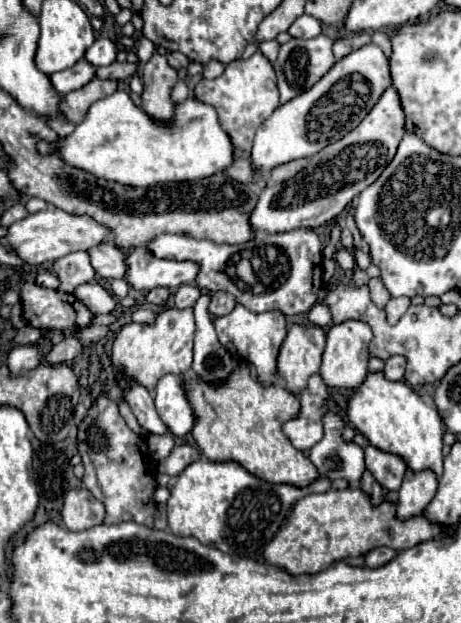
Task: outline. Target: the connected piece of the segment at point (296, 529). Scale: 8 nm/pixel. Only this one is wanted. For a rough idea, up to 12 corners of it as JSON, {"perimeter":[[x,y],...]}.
{"perimeter":[[358,486],[304,496],[264,548],[290,576],[436,538]]}

